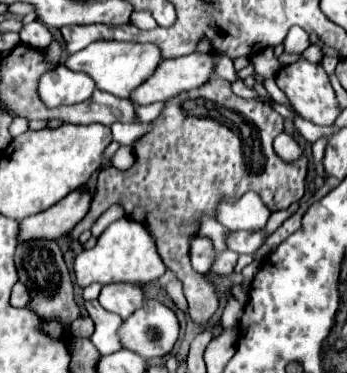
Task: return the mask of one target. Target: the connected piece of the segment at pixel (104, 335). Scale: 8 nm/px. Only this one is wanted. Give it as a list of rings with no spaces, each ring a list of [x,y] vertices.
[[[97,300],[85,302],[85,308],[95,322],[95,332],[91,336],[91,342],[95,344],[99,354],[109,356],[113,352],[119,352],[123,348],[123,344],[121,344],[121,338],[117,332],[121,328],[123,320],[111,312],[107,312]]]

